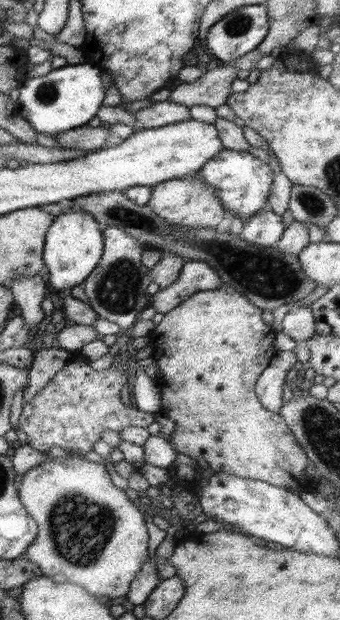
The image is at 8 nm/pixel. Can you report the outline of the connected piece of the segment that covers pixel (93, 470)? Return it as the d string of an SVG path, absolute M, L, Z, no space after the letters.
M83 455L43 460L22 474L17 494L23 509L37 525L37 534L25 548L23 558L33 562L43 576L62 574L65 581L83 587L91 596L112 599L127 595L131 580L149 556L147 527L141 511L129 501L124 491L111 483L105 466L86 460Z

